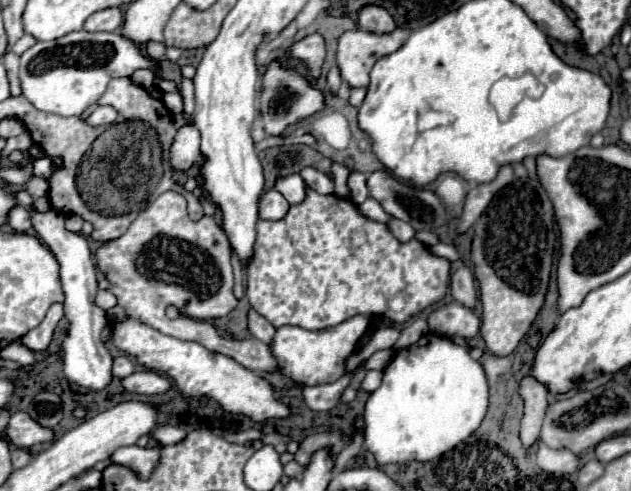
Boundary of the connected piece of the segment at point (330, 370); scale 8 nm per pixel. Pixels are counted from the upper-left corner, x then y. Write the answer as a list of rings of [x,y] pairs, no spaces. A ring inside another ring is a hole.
[[[355,315],[353,319],[343,321],[341,325],[321,329],[321,331],[307,331],[301,327],[279,327],[275,333],[275,341],[271,345],[273,355],[279,361],[279,369],[285,377],[293,379],[295,383],[333,383],[345,373],[345,363],[355,351],[355,343],[363,337],[369,327],[369,319],[365,315]]]

